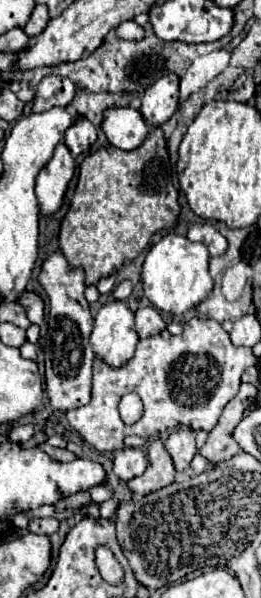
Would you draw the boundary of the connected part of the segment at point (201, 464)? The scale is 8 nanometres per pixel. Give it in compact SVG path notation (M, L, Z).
M195 456L193 458L193 462L191 462L191 466L185 470L185 474L187 476L197 476L197 474L201 474L203 470L207 470L207 468L211 468L211 464L207 464L207 460L203 460L203 456Z

